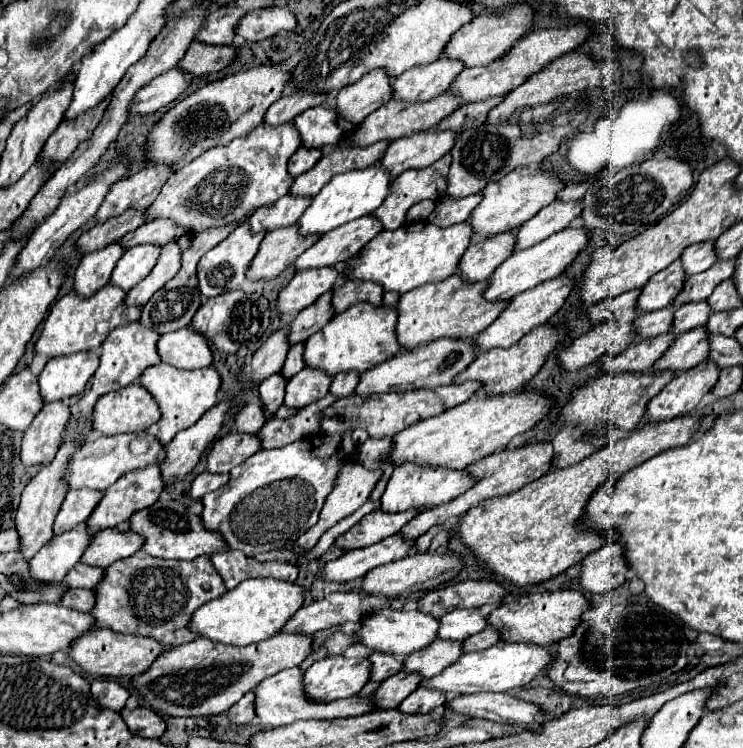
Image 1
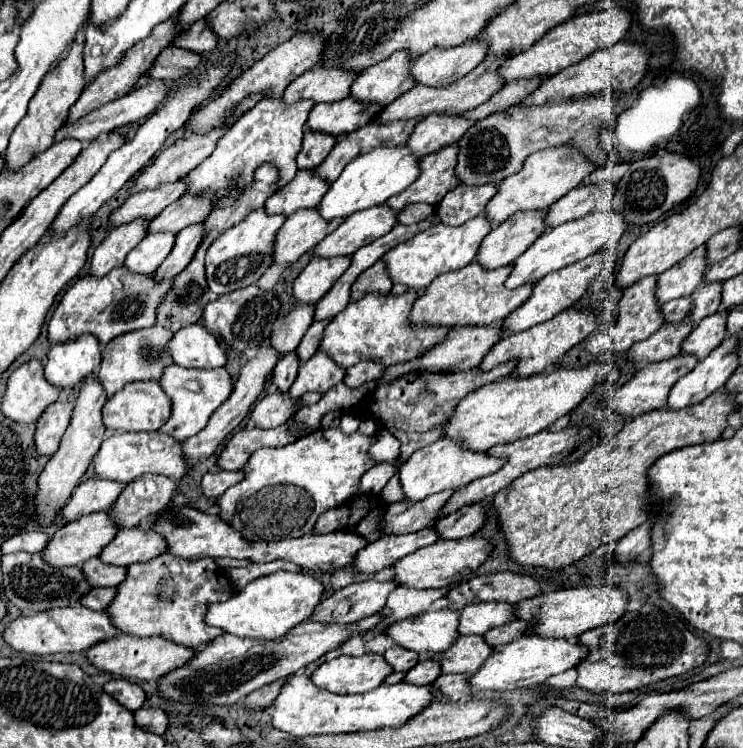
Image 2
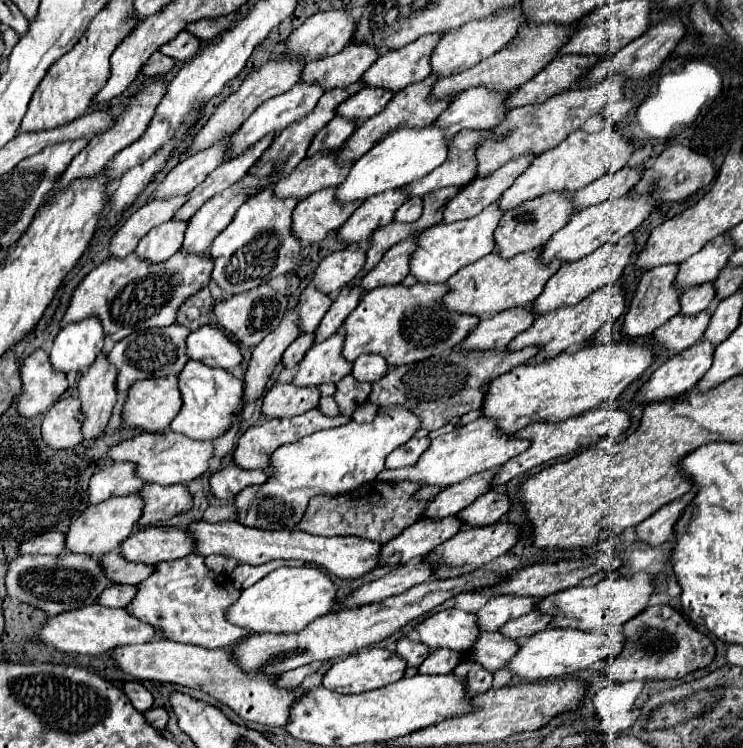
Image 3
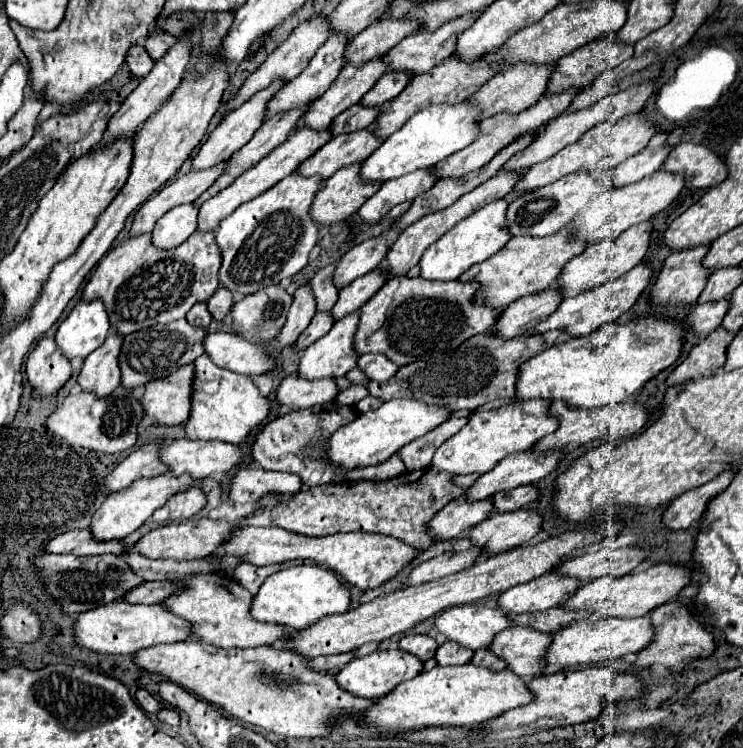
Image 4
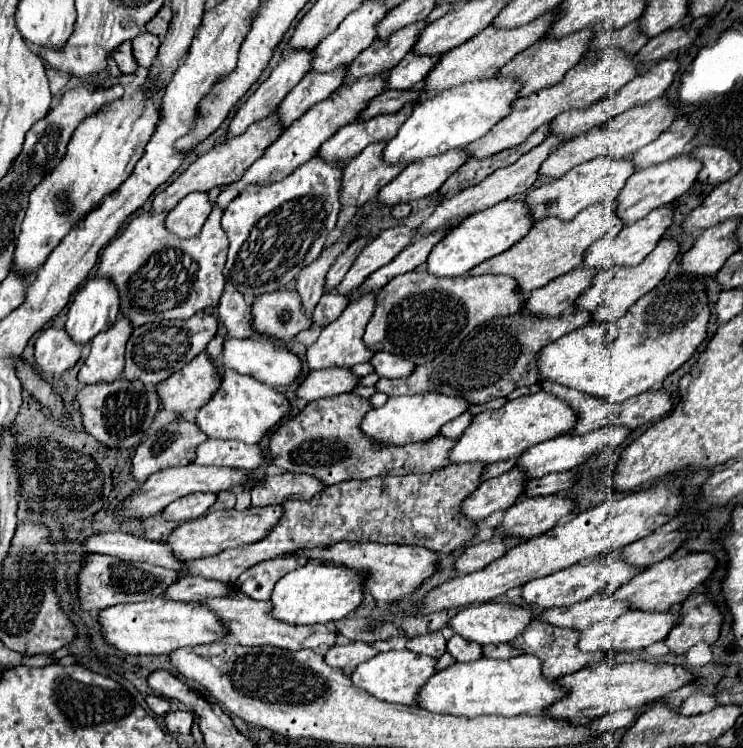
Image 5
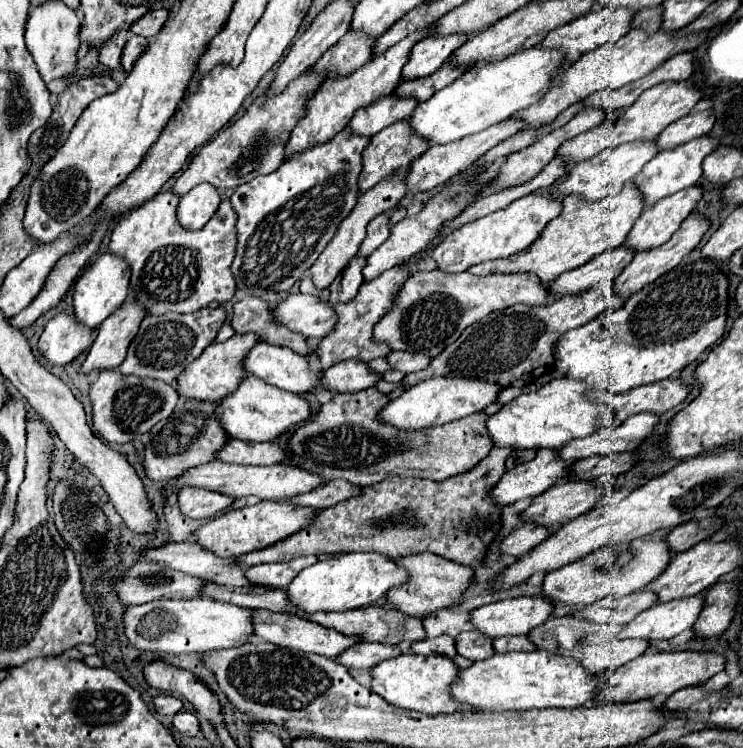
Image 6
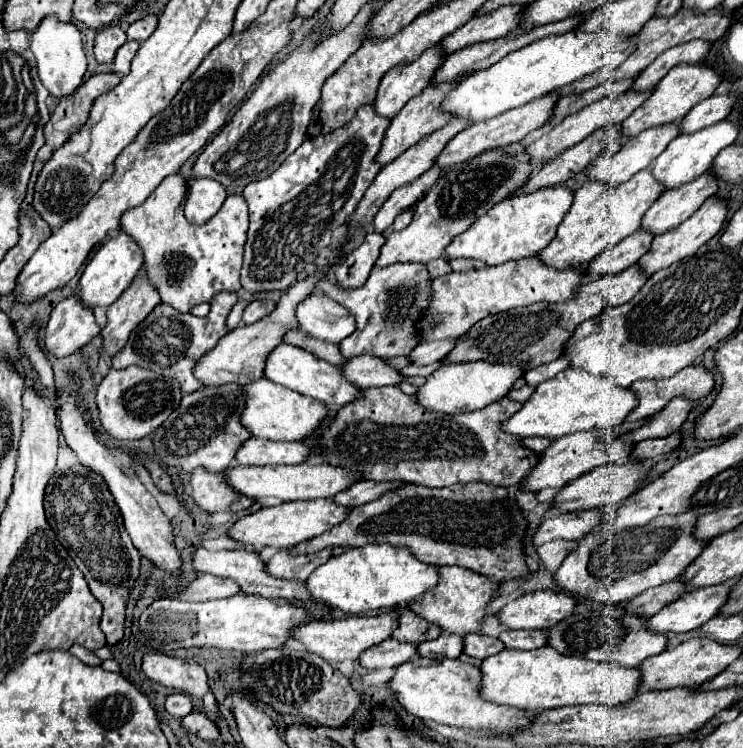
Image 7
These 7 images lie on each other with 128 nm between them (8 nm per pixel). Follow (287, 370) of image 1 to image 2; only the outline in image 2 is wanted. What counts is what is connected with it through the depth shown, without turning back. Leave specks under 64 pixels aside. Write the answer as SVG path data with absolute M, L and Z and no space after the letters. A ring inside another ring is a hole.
M324 320L324 322L314 322L314 324L308 328L308 332L304 334L304 338L300 340L300 344L298 344L298 348L296 348L296 354L298 354L300 362L310 360L310 356L318 350L318 342L320 342L322 330L324 330L324 326L326 326L328 322L330 322L330 320Z

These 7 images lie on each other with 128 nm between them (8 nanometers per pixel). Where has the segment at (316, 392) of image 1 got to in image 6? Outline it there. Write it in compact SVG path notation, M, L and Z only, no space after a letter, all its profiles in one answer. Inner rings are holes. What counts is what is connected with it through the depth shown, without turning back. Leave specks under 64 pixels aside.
M390 268L386 270L382 276L370 280L370 282L364 282L358 290L358 296L348 302L348 304L342 304L342 306L334 306L334 312L338 316L338 322L336 326L320 340L318 348L316 348L316 356L320 358L320 364L322 368L330 368L332 364L336 362L342 362L342 360L360 360L360 362L370 362L374 360L372 356L380 358L380 356L386 356L390 352L388 346L384 344L376 344L372 340L372 328L374 324L380 320L380 316L384 316L384 312L388 310L388 304L392 302L392 296L396 294L396 288L402 284L402 280L408 278L408 272L406 268Z

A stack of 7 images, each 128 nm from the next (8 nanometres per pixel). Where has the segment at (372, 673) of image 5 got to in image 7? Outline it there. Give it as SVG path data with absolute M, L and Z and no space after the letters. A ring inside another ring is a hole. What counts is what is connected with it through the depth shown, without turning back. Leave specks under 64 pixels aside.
M414 656L412 660L396 666L394 676L388 682L388 688L394 692L396 700L404 706L404 710L422 720L434 720L438 724L448 724L456 728L472 728L472 730L494 730L508 732L516 726L524 726L530 722L530 714L518 708L490 704L478 694L480 670L476 666L464 664L460 660L448 658L422 658Z

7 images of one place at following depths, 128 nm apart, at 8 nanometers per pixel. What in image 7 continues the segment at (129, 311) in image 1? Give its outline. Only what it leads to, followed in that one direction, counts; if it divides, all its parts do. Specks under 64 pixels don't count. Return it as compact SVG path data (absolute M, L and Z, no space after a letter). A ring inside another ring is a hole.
M172 174L162 180L162 184L150 194L150 198L140 204L138 208L132 208L124 212L120 220L120 230L126 232L142 250L144 254L144 268L148 274L150 284L160 292L162 304L170 304L178 312L190 312L194 306L202 302L210 302L216 294L228 290L238 292L240 290L240 266L242 266L242 250L246 242L246 230L248 230L248 210L246 200L240 194L230 196L224 200L222 208L216 216L212 216L206 224L194 226L184 218L184 198L186 198L186 180L180 174Z

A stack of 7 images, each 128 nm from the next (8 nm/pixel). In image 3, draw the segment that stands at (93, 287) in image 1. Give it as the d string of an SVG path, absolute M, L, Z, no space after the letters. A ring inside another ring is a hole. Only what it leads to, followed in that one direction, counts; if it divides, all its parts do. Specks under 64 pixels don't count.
M174 196L168 200L152 200L144 204L140 210L136 210L124 226L120 226L114 236L110 238L108 252L114 258L126 258L134 252L140 238L144 238L154 226L164 224L174 216L174 212L184 204L186 196Z

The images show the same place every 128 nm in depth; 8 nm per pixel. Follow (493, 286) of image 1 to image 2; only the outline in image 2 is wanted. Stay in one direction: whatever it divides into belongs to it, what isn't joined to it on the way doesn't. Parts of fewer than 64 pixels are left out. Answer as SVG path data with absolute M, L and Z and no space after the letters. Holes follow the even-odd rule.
M612 210L600 212L600 214L586 214L578 220L568 222L568 224L560 224L560 228L552 228L552 232L544 232L524 254L520 254L512 262L512 272L510 272L508 280L504 282L504 286L506 288L518 288L524 284L536 284L548 272L560 270L568 264L574 264L578 260L592 256L606 242L616 244L624 230L626 230L624 216L620 216L618 212L612 212Z

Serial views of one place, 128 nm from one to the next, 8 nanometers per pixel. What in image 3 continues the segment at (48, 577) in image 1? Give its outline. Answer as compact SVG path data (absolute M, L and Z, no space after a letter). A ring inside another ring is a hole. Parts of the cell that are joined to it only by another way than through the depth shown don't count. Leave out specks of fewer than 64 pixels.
M128 494L128 496L114 496L112 500L104 500L96 506L88 506L68 528L66 532L66 552L72 554L88 554L98 556L106 554L120 546L122 540L126 540L132 532L132 526L140 518L140 496Z

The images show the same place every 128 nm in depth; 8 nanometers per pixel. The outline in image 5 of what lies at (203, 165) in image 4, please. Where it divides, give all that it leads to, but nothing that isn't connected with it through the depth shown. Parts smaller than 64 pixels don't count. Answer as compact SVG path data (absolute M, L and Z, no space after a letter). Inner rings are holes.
M290 52L284 56L268 80L260 84L258 90L238 108L236 116L226 128L222 142L240 136L248 130L250 124L268 118L272 110L278 108L280 100L284 100L284 96L302 80L304 72L308 72L308 56L312 56L312 52Z

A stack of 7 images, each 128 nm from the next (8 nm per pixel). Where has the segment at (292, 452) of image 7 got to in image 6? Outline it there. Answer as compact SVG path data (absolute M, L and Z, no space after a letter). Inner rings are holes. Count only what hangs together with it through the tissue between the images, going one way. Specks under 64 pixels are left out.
M228 440L218 452L216 460L232 464L252 464L252 466L270 466L284 460L284 450L276 442L244 442Z

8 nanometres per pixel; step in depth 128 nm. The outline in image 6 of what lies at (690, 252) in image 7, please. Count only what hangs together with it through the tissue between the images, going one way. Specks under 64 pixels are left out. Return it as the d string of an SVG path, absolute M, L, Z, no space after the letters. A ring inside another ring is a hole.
M690 214L690 216L682 222L682 226L672 234L672 238L670 238L666 244L662 244L660 248L652 248L652 250L648 250L648 252L638 252L638 254L632 258L632 262L622 270L622 276L614 280L614 292L616 292L622 300L628 300L632 294L640 292L644 286L648 286L648 284L652 284L656 278L660 278L664 272L670 272L672 268L676 268L676 266L682 262L682 258L688 256L690 250L702 240L702 236L704 236L704 232L708 230L708 226L710 226L710 222L708 222L702 214Z

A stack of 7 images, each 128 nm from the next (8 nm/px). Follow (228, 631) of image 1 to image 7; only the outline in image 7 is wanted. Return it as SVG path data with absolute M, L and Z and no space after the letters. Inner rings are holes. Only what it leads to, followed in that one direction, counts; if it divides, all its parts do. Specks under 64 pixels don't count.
M368 544L350 548L332 556L326 564L318 566L306 580L306 590L314 600L338 608L346 614L362 614L370 610L388 610L396 604L410 602L438 582L436 566L416 560L408 550L392 548L386 544Z

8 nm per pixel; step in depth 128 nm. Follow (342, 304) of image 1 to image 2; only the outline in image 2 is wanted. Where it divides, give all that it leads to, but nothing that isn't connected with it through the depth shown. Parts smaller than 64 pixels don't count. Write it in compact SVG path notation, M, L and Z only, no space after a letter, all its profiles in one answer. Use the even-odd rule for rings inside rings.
M376 262L374 266L370 266L368 270L364 270L356 282L352 284L352 292L350 292L350 302L356 302L360 298L364 298L370 292L380 292L380 294L388 294L392 288L392 282L388 280L388 276L384 276L384 264Z

